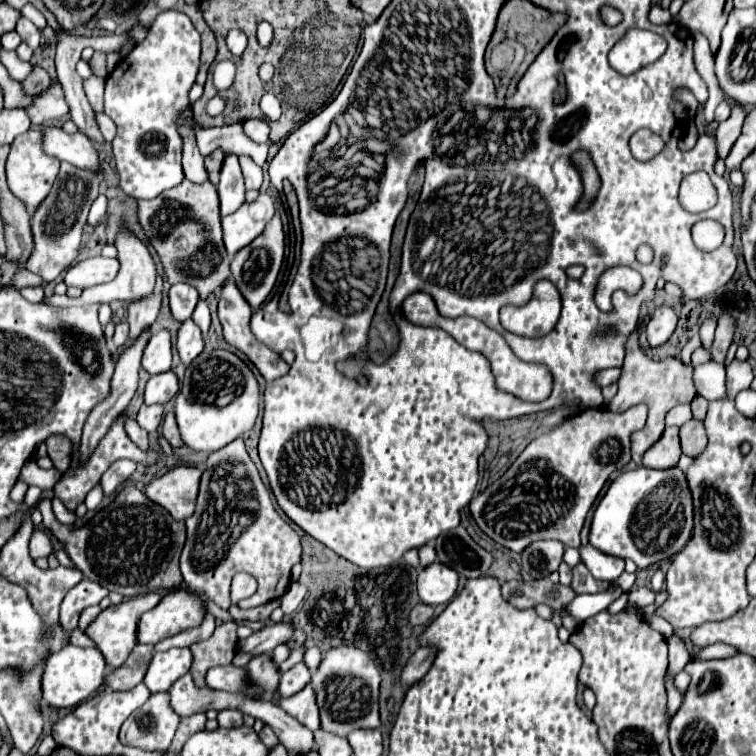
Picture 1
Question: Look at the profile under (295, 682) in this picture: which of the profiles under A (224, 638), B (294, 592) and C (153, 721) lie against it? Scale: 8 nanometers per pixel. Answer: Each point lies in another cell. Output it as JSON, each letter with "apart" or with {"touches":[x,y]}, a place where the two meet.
{"A":"apart","B":"apart","C":"apart"}

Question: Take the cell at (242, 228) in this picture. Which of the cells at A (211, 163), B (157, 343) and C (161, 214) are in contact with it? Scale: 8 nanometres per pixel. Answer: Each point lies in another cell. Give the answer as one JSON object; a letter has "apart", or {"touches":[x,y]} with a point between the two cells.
{"A":"apart","B":"apart","C":{"touches":[222,239]}}

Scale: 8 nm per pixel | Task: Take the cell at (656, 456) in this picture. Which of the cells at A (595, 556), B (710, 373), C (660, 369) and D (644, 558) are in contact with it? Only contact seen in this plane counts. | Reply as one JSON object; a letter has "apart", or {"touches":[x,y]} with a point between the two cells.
{"A":"apart","B":"apart","C":{"touches":[651,446]},"D":{"touches":[658,468]}}

